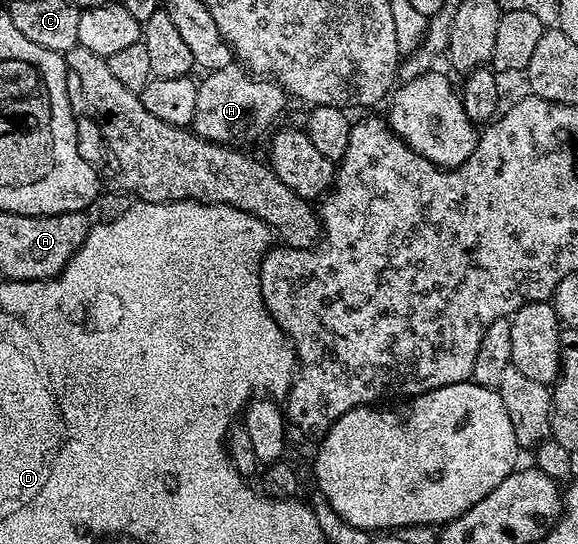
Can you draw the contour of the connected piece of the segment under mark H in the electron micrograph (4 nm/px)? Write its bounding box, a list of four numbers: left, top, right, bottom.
[190,62,289,146]

